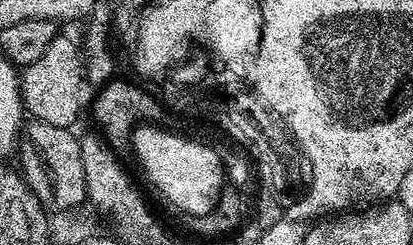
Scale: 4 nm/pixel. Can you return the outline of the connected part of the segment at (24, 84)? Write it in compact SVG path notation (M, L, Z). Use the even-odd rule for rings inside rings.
M58 33L47 45L43 57L20 72L21 102L34 120L72 128L81 111L81 83L83 84L83 55L65 33Z

